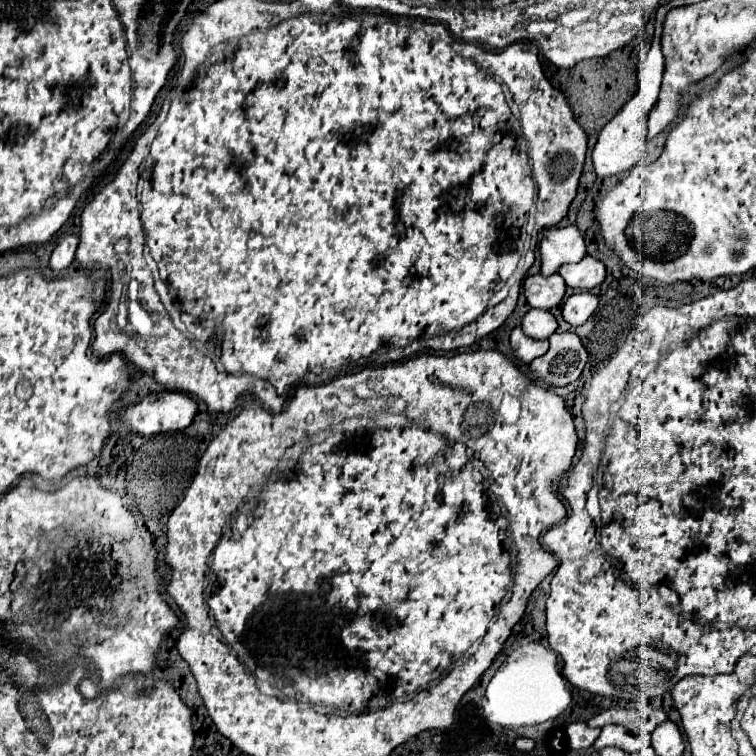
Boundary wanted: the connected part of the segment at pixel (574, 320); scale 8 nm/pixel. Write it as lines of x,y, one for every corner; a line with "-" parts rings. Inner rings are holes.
590,292
574,294
562,306
562,316
570,326
582,326
598,308
598,296

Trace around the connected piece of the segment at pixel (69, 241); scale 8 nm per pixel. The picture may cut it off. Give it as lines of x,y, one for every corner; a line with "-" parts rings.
76,234
66,236
66,238
56,246
56,250
52,252
52,256
50,256
50,268
52,268
54,272
66,270
66,268
72,264
72,260
74,260
76,246
78,246
78,236
76,236

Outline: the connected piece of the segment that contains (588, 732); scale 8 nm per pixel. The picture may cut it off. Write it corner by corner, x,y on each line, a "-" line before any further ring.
576,722
576,724
570,724
566,728
570,748
574,748
574,750
590,748
594,744
594,740
598,738
598,734
600,734
600,728
590,728
584,722

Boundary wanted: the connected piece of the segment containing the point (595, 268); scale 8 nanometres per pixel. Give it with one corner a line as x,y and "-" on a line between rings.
584,256
576,264
564,264
558,274
566,280
566,286
570,288
592,290
604,282
606,266
592,256

